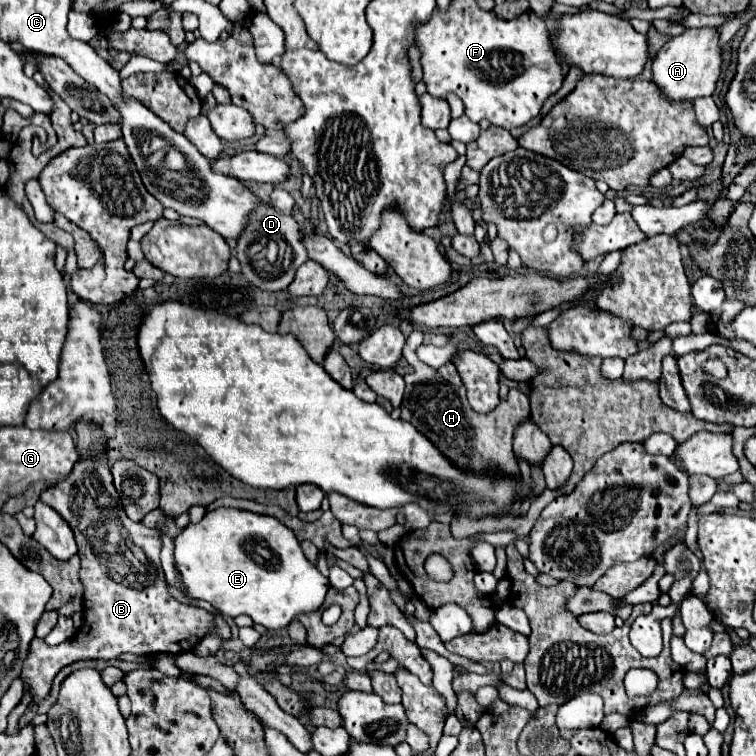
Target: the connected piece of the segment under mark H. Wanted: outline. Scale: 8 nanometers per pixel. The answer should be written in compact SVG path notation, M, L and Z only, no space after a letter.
M411 354L413 358L413 372L411 374L405 374L405 398L401 402L401 418L411 422L417 430L421 430L447 458L451 458L457 466L461 468L469 468L469 470L501 470L501 472L507 472L507 474L519 474L519 466L517 466L517 460L515 460L515 454L513 454L513 446L511 446L511 440L513 440L513 430L515 430L515 422L519 422L519 418L527 418L529 414L529 398L527 394L521 390L521 388L511 388L509 390L509 398L507 400L501 400L491 412L487 414L477 414L469 402L467 402L467 394L465 394L465 388L461 386L459 392L453 384L447 384L447 380L441 380L439 372L423 362L419 362L415 358L415 354Z

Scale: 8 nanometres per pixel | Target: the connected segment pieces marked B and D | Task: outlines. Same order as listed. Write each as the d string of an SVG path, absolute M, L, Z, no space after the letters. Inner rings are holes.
M79 420L75 426L77 432L77 452L79 452L79 460L75 462L71 474L63 480L57 482L53 488L47 488L41 494L41 502L49 504L53 510L57 510L67 524L71 526L73 534L77 536L77 546L79 546L79 556L81 556L81 582L85 586L85 596L83 600L87 604L83 604L83 612L85 612L85 622L83 628L77 630L77 634L67 640L65 644L57 644L57 646L49 646L45 640L35 638L31 642L29 648L29 656L27 662L23 666L23 686L25 692L29 692L33 698L45 698L51 690L51 682L55 678L55 674L81 658L103 658L103 660L115 660L119 654L159 654L159 652L167 652L167 654L175 654L175 652L187 652L191 648L197 646L197 642L209 632L213 618L217 622L217 634L221 638L229 638L229 626L225 624L225 620L217 614L211 616L207 610L197 608L197 606L189 606L183 604L179 600L175 600L169 592L169 586L165 582L163 570L161 570L161 560L159 560L159 552L161 552L161 532L155 528L147 528L141 522L133 522L131 518L127 518L127 514L123 512L121 506L121 498L113 486L113 476L109 470L109 456L107 456L107 436L103 432L103 428L93 422L93 420ZM127 568L131 572L153 572L153 608L149 610L149 596L151 596L151 578L145 578L147 586L145 586L145 594L143 594L143 578L141 576L127 576Z
M273 190L271 200L261 202L251 210L247 224L243 226L239 238L237 238L237 260L241 264L241 274L249 280L249 284L267 290L267 292L279 292L285 290L293 278L297 268L309 260L307 248L305 248L305 236L293 218L295 200L285 190Z

